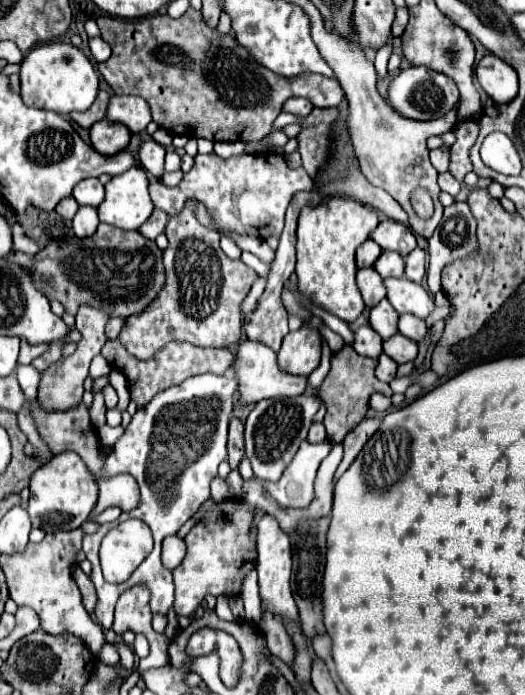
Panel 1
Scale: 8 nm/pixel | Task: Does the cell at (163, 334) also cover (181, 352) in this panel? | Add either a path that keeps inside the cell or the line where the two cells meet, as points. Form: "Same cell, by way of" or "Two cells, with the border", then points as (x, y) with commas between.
Two cells, with the border (118, 338), (128, 350), (129, 356), (134, 356), (137, 360), (142, 361), (152, 360), (171, 342), (186, 342), (201, 348), (232, 349)

